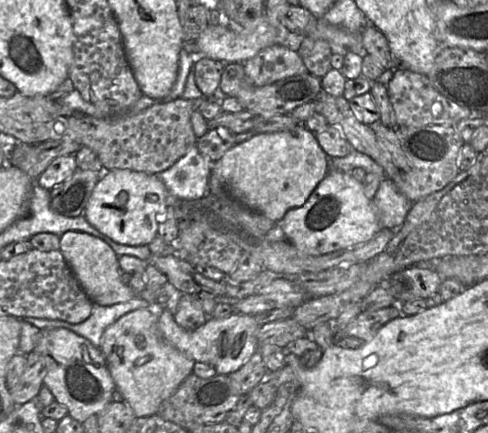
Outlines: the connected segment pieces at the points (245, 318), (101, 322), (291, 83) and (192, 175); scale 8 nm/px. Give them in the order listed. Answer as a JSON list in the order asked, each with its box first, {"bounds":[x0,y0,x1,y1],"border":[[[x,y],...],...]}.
[{"bounds":[158,309,261,374],"border":[[[158,309],[158,329],[165,340],[195,362],[206,362],[216,369],[217,374],[237,371],[257,350],[257,331],[261,324],[254,315],[233,313],[225,318],[209,317],[200,327],[186,330],[174,319],[168,309]]]},{"bounds":[69,295,150,348],"border":[[[138,295],[126,302],[109,306],[94,303],[90,316],[83,322],[70,323],[69,330],[76,332],[88,339],[95,347],[100,348],[103,333],[108,326],[130,311],[145,309],[149,306],[150,303]]]},{"bounds":[219,63,322,117],"border":[[[242,63],[225,64],[219,84],[219,94],[237,98],[244,110],[259,117],[288,114],[295,108],[316,100],[322,92],[321,79],[309,72],[287,77],[269,85],[254,86],[248,82]]]},{"bounds":[157,145,212,200],"border":[[[194,145],[175,164],[157,175],[169,194],[186,200],[200,199],[208,193],[212,163]]]}]

